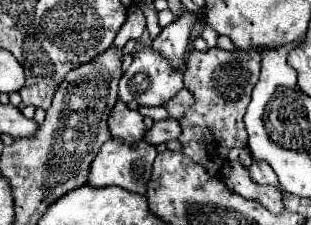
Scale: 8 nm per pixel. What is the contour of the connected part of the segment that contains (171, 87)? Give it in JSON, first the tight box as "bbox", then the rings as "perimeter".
{"bbox":[119,47,183,107],"perimeter":[[[143,47],[141,51],[137,51],[133,55],[133,63],[131,63],[129,71],[119,81],[121,101],[125,101],[125,103],[135,101],[137,105],[145,105],[145,107],[163,105],[171,97],[175,97],[181,89],[183,89],[183,73],[179,69],[171,69],[171,65],[167,65],[167,59],[159,53],[155,53],[155,49],[151,49],[151,47]]]}

